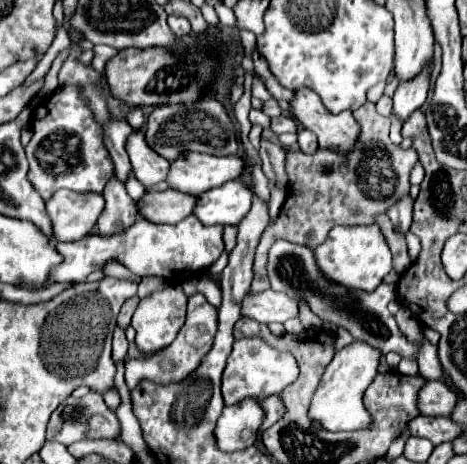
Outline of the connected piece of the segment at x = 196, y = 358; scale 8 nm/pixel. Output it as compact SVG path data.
M201 293L191 295L187 301L187 321L181 327L177 339L163 351L157 351L155 355L131 359L125 363L125 381L127 381L129 389L137 387L137 383L143 379L151 379L155 383L169 383L169 381L177 383L177 381L185 379L191 371L195 371L195 367L199 367L201 359L211 349L215 331L217 331L217 309L213 305L209 305Z

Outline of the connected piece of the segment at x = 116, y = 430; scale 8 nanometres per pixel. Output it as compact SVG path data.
M89 391L81 399L75 399L75 397L65 399L55 409L55 413L51 415L49 425L47 425L47 439L59 441L63 445L71 445L71 443L81 441L81 439L119 439L119 435L121 435L121 425L119 425L115 411L111 411L105 405L103 397L95 391Z

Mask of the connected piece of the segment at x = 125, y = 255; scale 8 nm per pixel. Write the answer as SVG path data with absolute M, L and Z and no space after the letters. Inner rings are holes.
M193 215L185 217L175 225L155 225L145 219L137 219L131 227L115 235L91 233L77 241L57 243L57 251L63 255L61 267L51 271L51 283L61 281L85 281L85 277L97 269L103 269L107 261L117 261L131 269L139 277L155 275L167 279L167 283L183 283L191 275L211 267L225 249L223 227L203 227Z

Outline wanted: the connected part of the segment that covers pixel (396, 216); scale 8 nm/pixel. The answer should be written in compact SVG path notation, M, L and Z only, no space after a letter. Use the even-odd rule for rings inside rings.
M403 195L397 203L393 203L389 209L387 209L387 215L389 219L393 221L393 227L401 233L409 231L409 225L411 225L411 211L413 211L413 197L411 195Z

